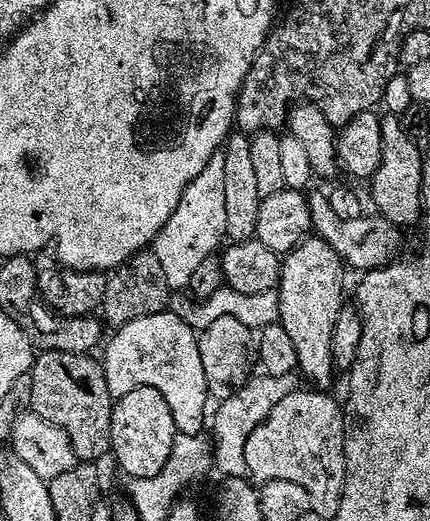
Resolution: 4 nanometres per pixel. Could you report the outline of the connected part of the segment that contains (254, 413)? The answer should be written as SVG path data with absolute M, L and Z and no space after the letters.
M263 372L260 378L251 378L244 384L240 390L232 389L226 397L219 402L220 406L215 410L215 419L210 419L209 430L215 433L215 466L223 474L237 474L239 476L244 473L243 464L243 448L245 440L253 432L253 428L257 428L269 416L269 412L273 412L273 404L277 404L277 400L285 400L285 396L291 393L293 383L286 378L283 372Z

